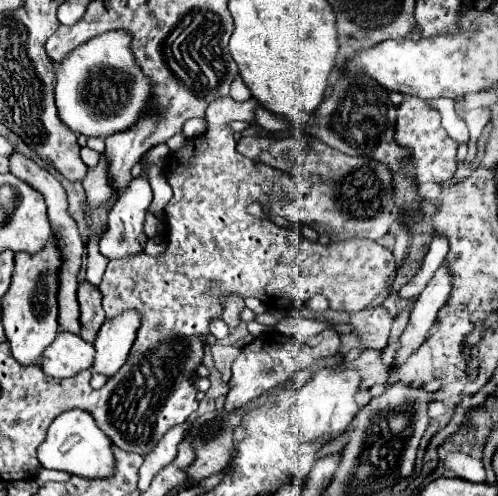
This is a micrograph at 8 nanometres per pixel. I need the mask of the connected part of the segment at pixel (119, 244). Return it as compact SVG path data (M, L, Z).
M142 164L142 176L134 178L130 182L130 186L124 190L124 194L120 196L120 200L116 202L116 206L110 210L108 214L108 230L104 232L104 236L98 242L100 254L106 256L108 260L118 260L118 258L128 258L128 256L136 256L140 252L144 252L146 246L146 234L144 234L144 216L148 212L148 206L152 202L152 188L144 176L144 172L150 168L148 164Z

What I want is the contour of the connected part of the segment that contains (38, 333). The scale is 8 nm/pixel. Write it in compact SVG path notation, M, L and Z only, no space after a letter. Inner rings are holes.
M50 238L48 246L36 254L16 254L14 276L8 292L2 296L2 326L10 342L12 356L18 364L40 366L44 348L52 344L58 332L58 268L60 254Z

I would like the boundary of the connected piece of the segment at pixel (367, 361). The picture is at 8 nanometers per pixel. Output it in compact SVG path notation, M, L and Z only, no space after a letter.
M364 350L350 368L356 368L360 372L360 390L368 390L376 384L386 384L388 376L392 372L392 362L384 362L382 350Z

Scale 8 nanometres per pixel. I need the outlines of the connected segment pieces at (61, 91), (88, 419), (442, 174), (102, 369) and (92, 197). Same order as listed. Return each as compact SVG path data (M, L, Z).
M110 30L74 48L60 64L54 64L58 118L74 134L106 138L130 130L140 118L152 112L152 86L136 64L130 40L128 32Z
M68 410L60 414L50 424L46 432L46 440L36 450L36 456L42 468L60 470L70 476L80 476L80 478L90 478L90 480L110 478L114 476L114 470L116 470L116 458L112 454L112 440L104 432L100 432L92 416L84 410Z
M404 96L402 104L398 106L396 142L412 150L412 162L410 166L404 166L404 168L408 174L416 176L418 184L426 184L426 182L446 184L454 178L458 144L446 134L446 130L440 124L440 112L430 108L428 102L414 96Z
M136 310L122 312L112 320L106 320L94 340L96 358L94 358L94 372L114 376L120 366L126 362L128 352L136 340L136 332L142 324L142 316Z
M104 158L100 160L100 164L96 168L88 170L88 174L86 174L82 184L84 184L86 192L88 192L88 200L94 206L108 200L108 196L112 194L112 188L110 188L110 182L108 182L108 176L106 176L106 162L104 162Z

